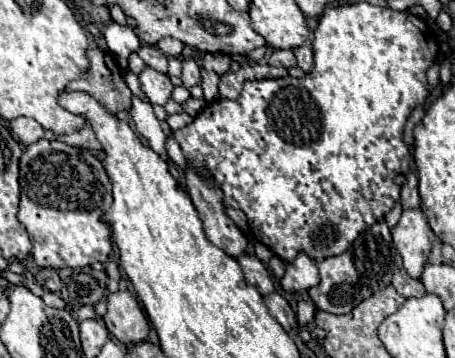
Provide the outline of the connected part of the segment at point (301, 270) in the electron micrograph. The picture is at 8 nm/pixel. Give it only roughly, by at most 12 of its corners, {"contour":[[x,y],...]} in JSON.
{"contour":[[299,253],[281,279],[289,293],[307,293],[319,285],[313,259]]}

